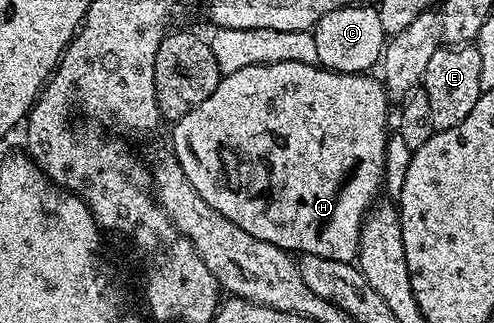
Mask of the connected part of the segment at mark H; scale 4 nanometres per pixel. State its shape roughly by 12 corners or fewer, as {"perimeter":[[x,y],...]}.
{"perimeter":[[224,74],[172,126],[191,187],[293,255],[352,262],[384,84]]}

